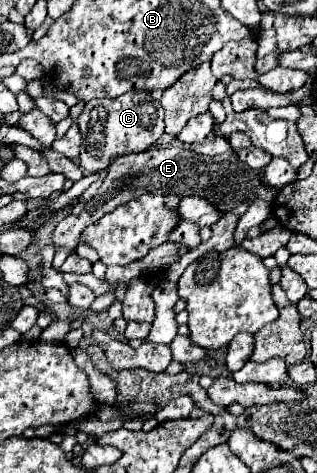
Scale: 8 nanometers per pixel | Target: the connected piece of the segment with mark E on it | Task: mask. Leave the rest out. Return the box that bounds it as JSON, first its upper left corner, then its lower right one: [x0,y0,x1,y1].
[52,146,276,248]

